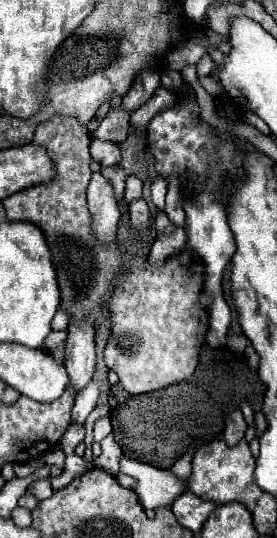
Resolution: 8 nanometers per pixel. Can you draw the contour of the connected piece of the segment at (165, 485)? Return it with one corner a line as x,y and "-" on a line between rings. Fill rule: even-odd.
121,456
119,466
121,466
119,472
129,474
137,480
135,492
145,510
153,510
159,506
171,506
171,502
183,492
185,482
179,480
169,470
159,470
155,466
131,460
127,456

